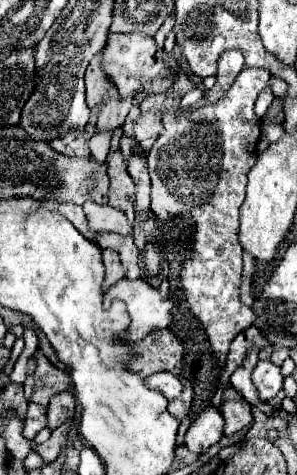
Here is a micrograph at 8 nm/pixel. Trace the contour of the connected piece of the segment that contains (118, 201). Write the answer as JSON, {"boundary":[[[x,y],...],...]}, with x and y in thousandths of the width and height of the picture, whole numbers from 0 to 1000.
{"boundary":[[[367,316],[360,341],[367,341],[367,375],[374,375],[374,392],[367,392],[367,408],[360,408],[367,429],[387,438],[407,438],[441,467],[448,463],[448,421],[455,421],[448,379],[414,349],[414,333],[407,333],[401,316],[394,320]]]}

